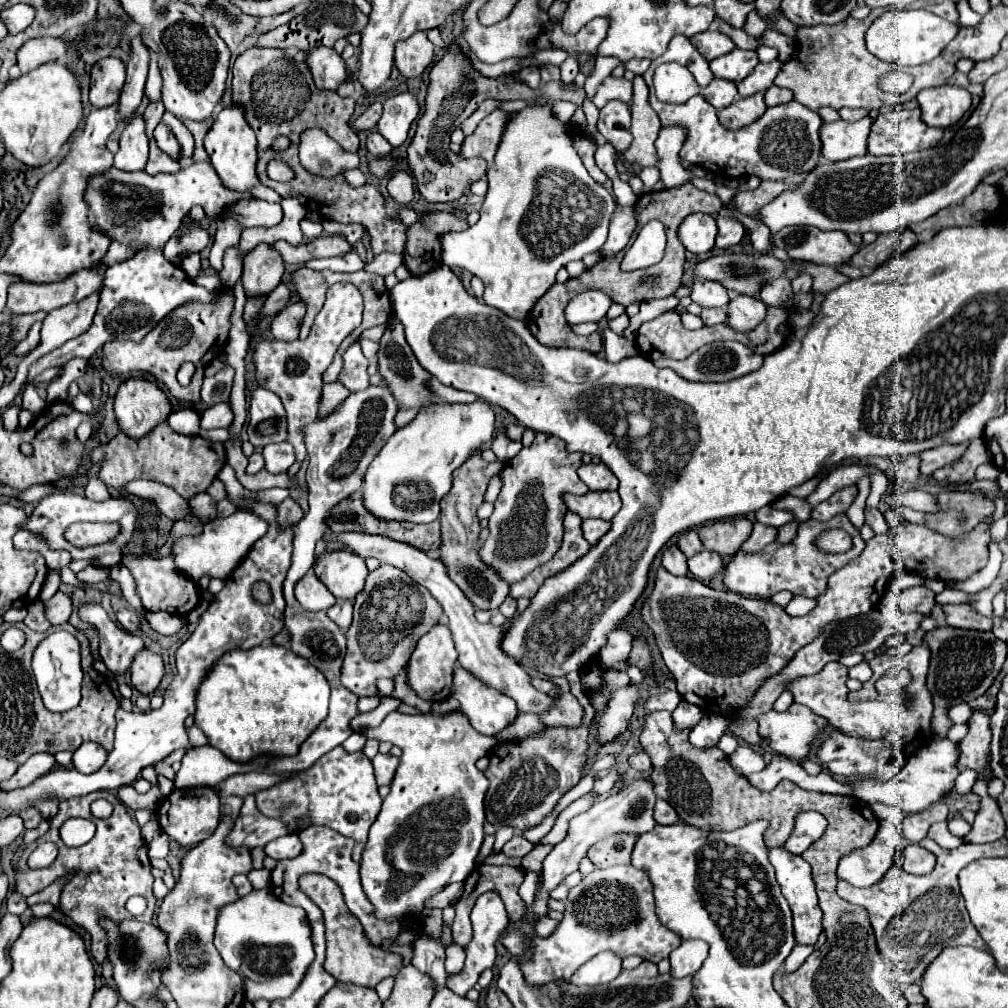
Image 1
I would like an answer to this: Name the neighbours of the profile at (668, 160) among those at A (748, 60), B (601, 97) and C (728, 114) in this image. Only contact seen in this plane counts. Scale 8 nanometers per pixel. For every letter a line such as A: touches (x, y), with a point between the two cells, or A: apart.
A: apart
B: apart
C: apart

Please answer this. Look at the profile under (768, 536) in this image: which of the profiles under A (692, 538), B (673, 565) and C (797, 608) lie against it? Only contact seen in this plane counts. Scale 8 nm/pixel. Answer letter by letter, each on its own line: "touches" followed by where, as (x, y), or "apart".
A: apart
B: apart
C: apart

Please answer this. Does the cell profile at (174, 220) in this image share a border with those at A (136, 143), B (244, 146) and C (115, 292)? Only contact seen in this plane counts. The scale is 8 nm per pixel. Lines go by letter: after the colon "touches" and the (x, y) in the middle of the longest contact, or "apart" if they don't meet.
A: touches (127, 170)
B: touches (224, 184)
C: touches (151, 248)

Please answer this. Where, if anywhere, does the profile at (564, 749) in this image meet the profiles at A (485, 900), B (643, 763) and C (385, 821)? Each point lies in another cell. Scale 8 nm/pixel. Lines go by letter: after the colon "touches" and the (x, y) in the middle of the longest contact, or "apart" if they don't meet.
A: apart
B: apart
C: touches (485, 794)

